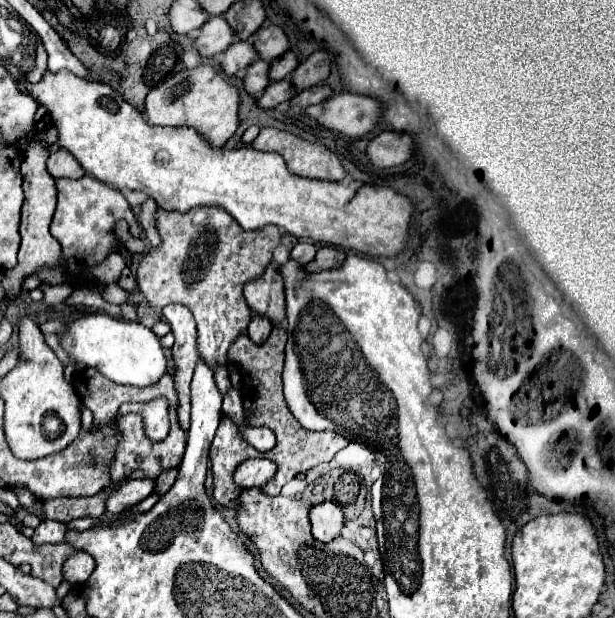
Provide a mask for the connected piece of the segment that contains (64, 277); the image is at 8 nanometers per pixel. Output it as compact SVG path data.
M84 175L80 179L68 179L68 177L58 177L56 179L56 189L58 189L58 205L52 221L52 237L60 241L62 247L62 261L50 267L40 267L38 269L38 279L48 285L70 285L70 267L96 267L100 265L110 253L116 253L124 249L122 239L116 235L114 227L120 219L128 221L130 235L140 237L140 225L134 219L134 213L124 199L124 195L102 183L96 181L92 175Z

